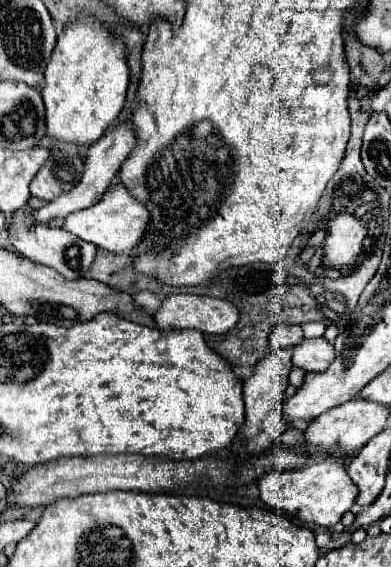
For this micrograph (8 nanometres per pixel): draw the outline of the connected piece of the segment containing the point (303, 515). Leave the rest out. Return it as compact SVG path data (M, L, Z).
M326 459L322 463L308 465L298 471L270 473L258 479L260 499L273 510L286 511L304 523L316 523L322 527L336 525L358 497L358 487L348 477L346 467L338 459Z

